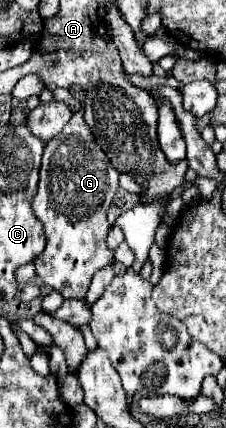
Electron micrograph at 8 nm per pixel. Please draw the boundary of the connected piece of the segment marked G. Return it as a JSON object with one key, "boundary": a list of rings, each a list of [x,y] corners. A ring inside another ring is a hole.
{"boundary":[[[71,86],[69,92],[77,102],[81,102],[81,108],[73,114],[63,132],[47,142],[43,152],[39,190],[33,200],[33,214],[43,224],[47,246],[43,254],[35,258],[35,266],[37,276],[43,280],[43,284],[57,290],[65,300],[83,300],[93,274],[113,262],[113,252],[105,242],[109,234],[107,208],[111,206],[113,194],[119,186],[119,176],[95,142],[83,118],[85,90],[81,86]]]}

